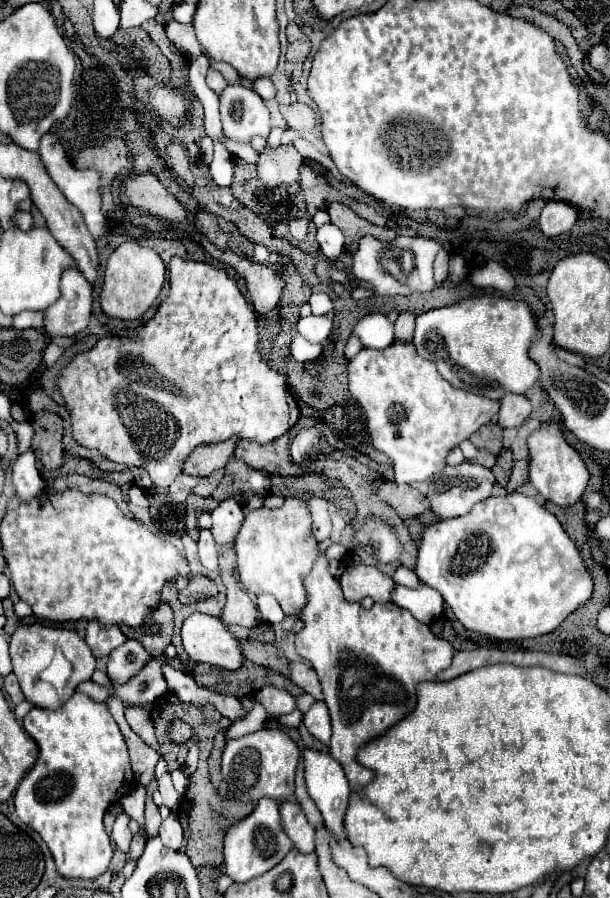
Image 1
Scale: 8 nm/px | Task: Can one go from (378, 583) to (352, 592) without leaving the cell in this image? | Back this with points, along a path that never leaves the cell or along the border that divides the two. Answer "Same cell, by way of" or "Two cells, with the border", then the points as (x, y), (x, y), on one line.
Same cell, by way of (365, 587)

